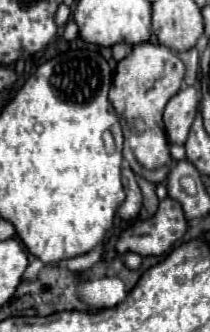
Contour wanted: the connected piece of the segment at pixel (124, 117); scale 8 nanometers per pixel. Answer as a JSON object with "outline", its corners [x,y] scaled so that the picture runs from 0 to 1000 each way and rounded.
{"outline":[[[714,123],[638,136],[619,166],[552,190],[524,304],[590,383],[590,479],[648,527],[695,533],[724,551],[781,545],[819,503],[810,437],[771,383],[771,334],[857,274],[867,238],[876,190],[848,178],[848,166],[819,148],[733,136]]]}

